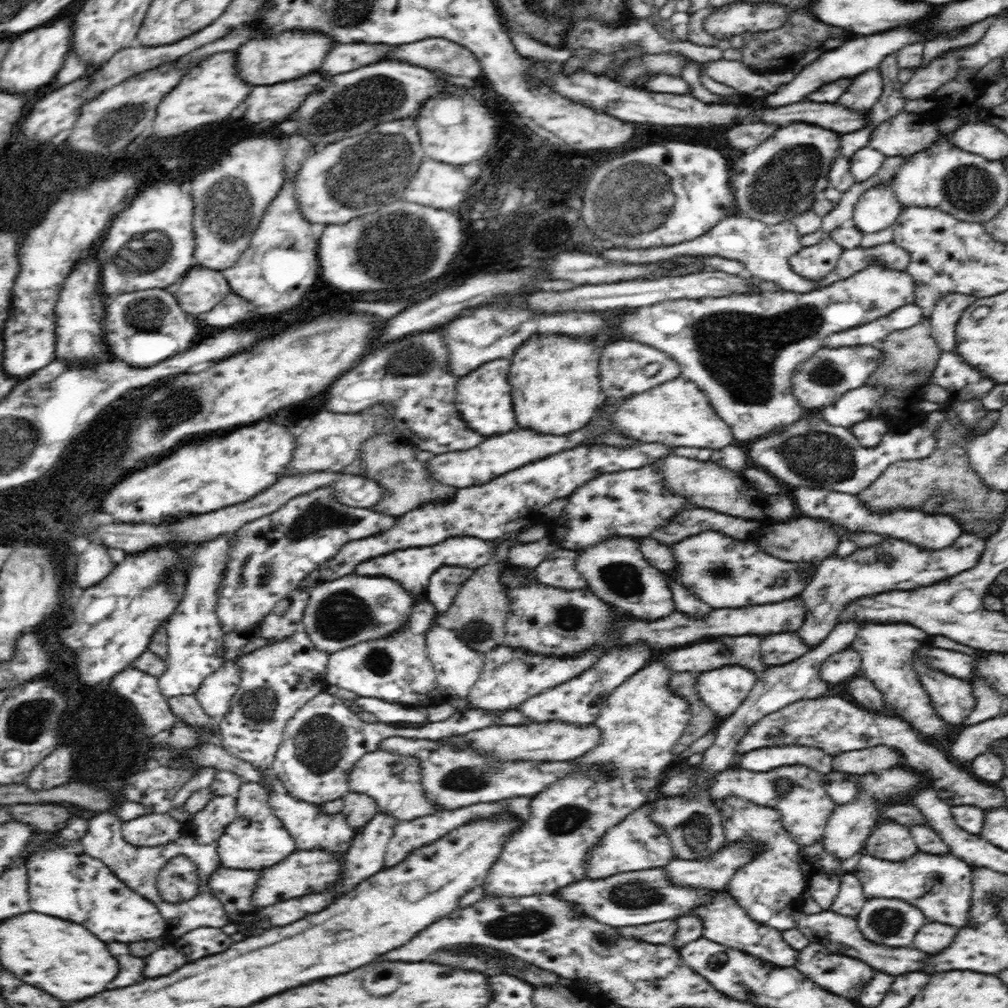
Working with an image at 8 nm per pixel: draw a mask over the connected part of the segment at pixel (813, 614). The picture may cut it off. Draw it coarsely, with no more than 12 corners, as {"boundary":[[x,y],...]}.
{"boundary":[[886,537],[821,561],[798,596],[816,648],[853,600],[974,568],[985,539],[928,550]]}

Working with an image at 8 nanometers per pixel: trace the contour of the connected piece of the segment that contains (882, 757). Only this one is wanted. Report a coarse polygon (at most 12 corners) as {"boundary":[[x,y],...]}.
{"boundary":[[878,745],[833,755],[836,772],[862,775],[901,765],[898,750]]}

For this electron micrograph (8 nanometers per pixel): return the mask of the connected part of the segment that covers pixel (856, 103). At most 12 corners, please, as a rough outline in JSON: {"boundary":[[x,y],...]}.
{"boundary":[[878,70],[854,78],[840,104],[870,112],[882,94]]}

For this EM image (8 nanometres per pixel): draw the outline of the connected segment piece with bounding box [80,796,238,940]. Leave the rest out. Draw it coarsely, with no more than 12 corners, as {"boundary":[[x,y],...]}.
{"boundary":[[213,796],[162,846],[132,846],[112,812],[81,838],[158,907],[172,940],[230,915],[210,893],[237,799]]}

